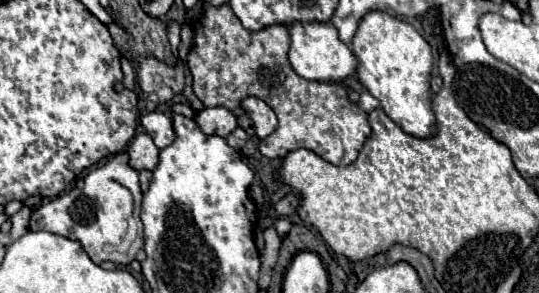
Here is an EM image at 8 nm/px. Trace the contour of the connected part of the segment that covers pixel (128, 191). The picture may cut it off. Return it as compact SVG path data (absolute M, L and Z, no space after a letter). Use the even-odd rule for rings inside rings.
M118 153L108 163L94 167L84 177L82 189L74 187L72 191L36 207L30 217L30 231L58 233L66 239L78 241L94 263L114 261L118 265L128 265L140 247L136 239L128 247L124 243L128 233L128 219L134 215L134 193L140 193L138 171L128 167L126 153Z

